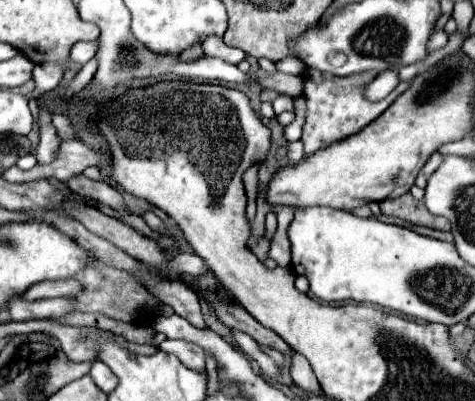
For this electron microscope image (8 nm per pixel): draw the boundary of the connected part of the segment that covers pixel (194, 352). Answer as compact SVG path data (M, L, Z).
M165 339L159 345L161 351L165 353L173 353L183 365L191 367L191 369L203 369L205 371L205 351L189 341L181 341L181 339Z

